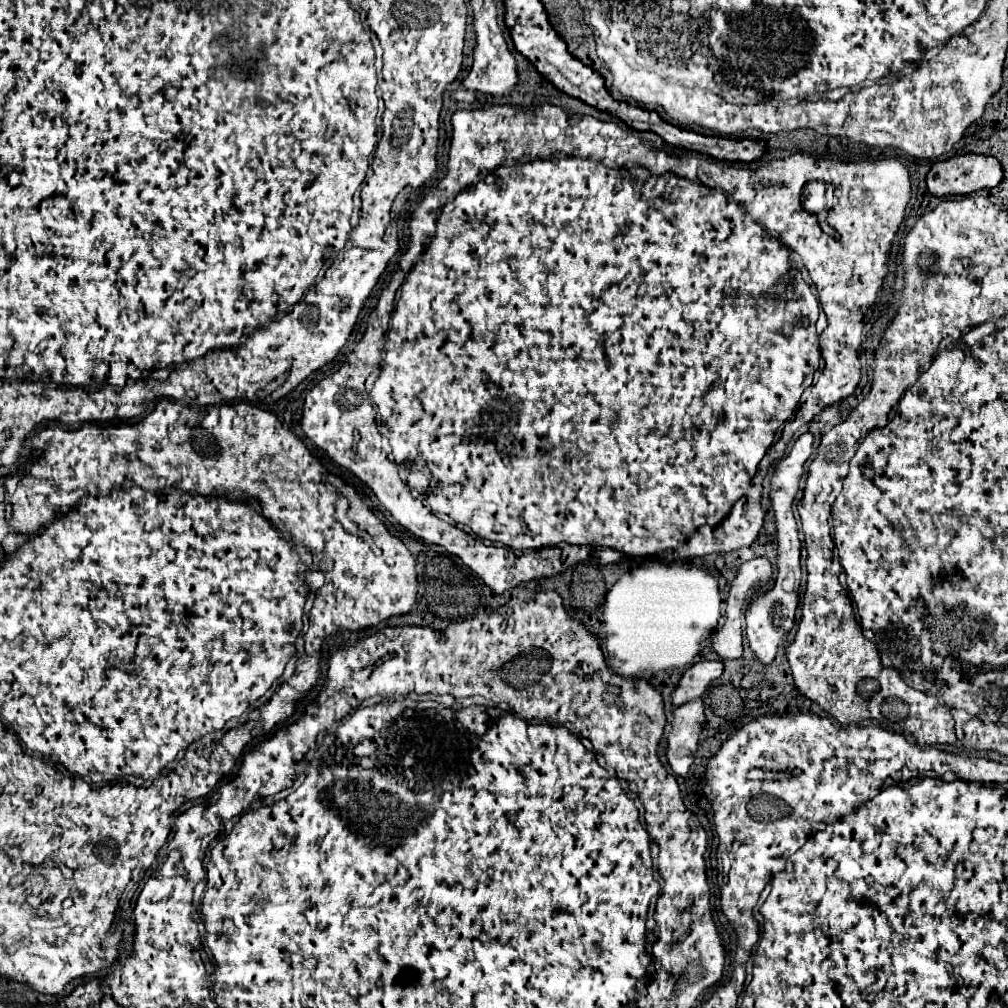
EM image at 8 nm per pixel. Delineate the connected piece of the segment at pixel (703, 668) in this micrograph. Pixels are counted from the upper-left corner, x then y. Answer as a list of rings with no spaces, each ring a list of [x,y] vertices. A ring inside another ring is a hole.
[[[699,661],[691,665],[671,693],[673,707],[679,707],[691,699],[699,699],[707,691],[709,683],[717,679],[721,673],[723,665],[719,661]]]

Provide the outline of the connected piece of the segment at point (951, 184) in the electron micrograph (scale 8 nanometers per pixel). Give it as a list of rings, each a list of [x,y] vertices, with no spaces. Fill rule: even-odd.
[[[959,155],[939,161],[927,175],[927,187],[933,195],[969,195],[979,189],[993,189],[1001,183],[1003,169],[995,157]]]

